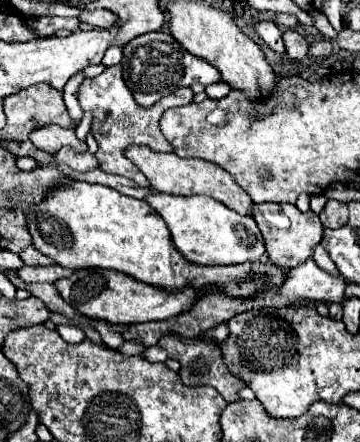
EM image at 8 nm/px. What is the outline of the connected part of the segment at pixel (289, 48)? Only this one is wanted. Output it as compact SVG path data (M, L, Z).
M288 29L284 33L284 47L286 47L286 55L290 59L300 61L300 59L304 59L308 55L308 43L306 43L306 39L302 35L298 35L294 29Z

